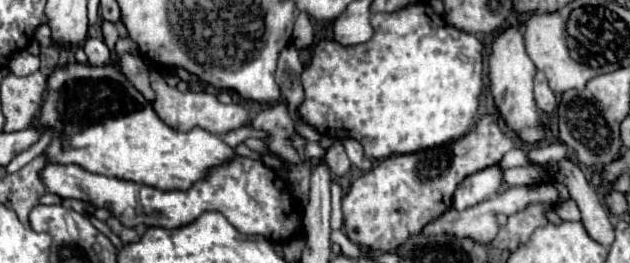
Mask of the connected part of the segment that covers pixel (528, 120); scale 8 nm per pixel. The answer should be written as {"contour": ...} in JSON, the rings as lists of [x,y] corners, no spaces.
{"contour":[[[508,28],[494,40],[488,66],[490,66],[490,74],[488,74],[490,76],[490,92],[494,96],[496,108],[502,114],[504,122],[522,138],[522,142],[526,146],[542,144],[546,138],[546,132],[540,122],[540,114],[538,114],[536,100],[532,94],[536,66],[532,64],[532,60],[528,58],[528,54],[524,50],[524,40],[522,40],[522,34],[518,32],[518,28]]]}

